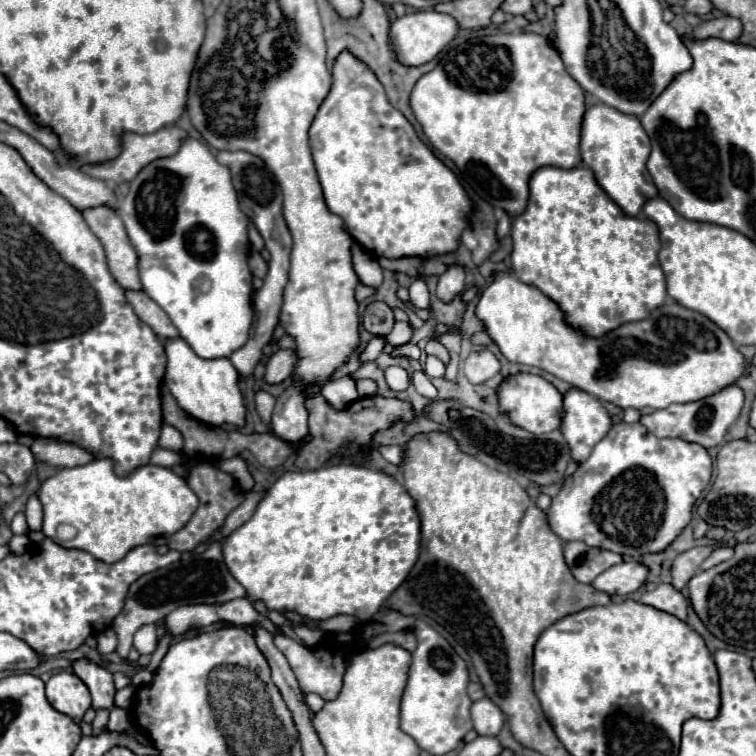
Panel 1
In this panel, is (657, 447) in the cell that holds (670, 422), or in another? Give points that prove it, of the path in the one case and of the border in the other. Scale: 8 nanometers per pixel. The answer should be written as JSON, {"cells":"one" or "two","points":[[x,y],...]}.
{"cells":"two","points":[[640,422],[651,434],[655,434],[657,438],[680,438],[687,442],[700,444],[711,452]]}

